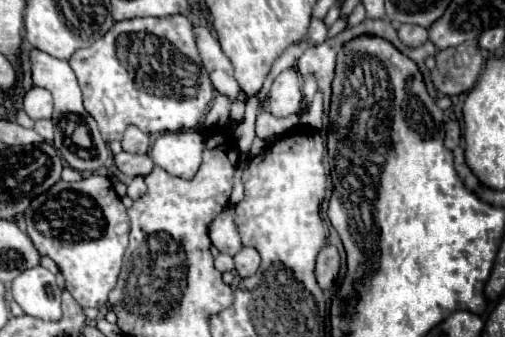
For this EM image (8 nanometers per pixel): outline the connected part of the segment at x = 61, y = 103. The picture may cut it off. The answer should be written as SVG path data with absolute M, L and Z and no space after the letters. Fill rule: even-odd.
M33 49L33 53L31 53L31 79L33 79L33 85L47 89L55 99L55 111L53 111L55 141L53 141L53 145L63 155L63 159L77 171L95 171L95 169L103 167L107 157L109 157L109 147L101 139L93 117L87 111L83 111L81 89L77 85L77 79L73 75L69 63L55 59L43 51ZM81 127L83 127L83 131L79 131ZM83 135L87 139L83 139Z

